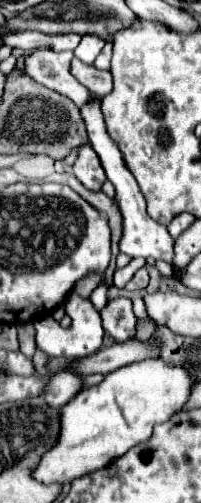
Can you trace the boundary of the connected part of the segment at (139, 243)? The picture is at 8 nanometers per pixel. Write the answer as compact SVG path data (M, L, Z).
M92 98L90 102L86 102L82 108L80 108L80 114L84 118L84 124L86 124L86 130L88 130L88 138L90 138L90 144L92 148L96 150L96 154L100 156L100 162L102 162L102 168L106 172L106 178L114 184L114 190L116 190L116 204L120 206L120 212L122 212L122 218L124 218L124 236L120 240L120 252L132 256L132 258L154 258L154 260L166 260L166 262L172 262L172 246L174 246L174 240L172 236L168 234L168 230L162 226L162 224L156 224L156 220L152 220L146 212L146 200L134 180L134 176L130 174L126 162L124 162L124 156L122 152L118 150L116 142L110 138L108 130L106 130L106 122L104 122L104 114L100 110L100 98Z

